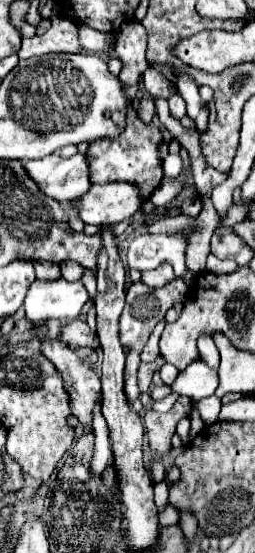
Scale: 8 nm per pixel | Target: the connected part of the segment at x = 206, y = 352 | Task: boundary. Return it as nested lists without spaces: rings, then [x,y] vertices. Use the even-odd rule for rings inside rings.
[[[207,337],[199,339],[199,353],[201,353],[201,359],[209,367],[213,367],[213,369],[219,367],[219,351],[217,351],[217,347],[215,347],[215,343],[211,339],[207,339]]]

